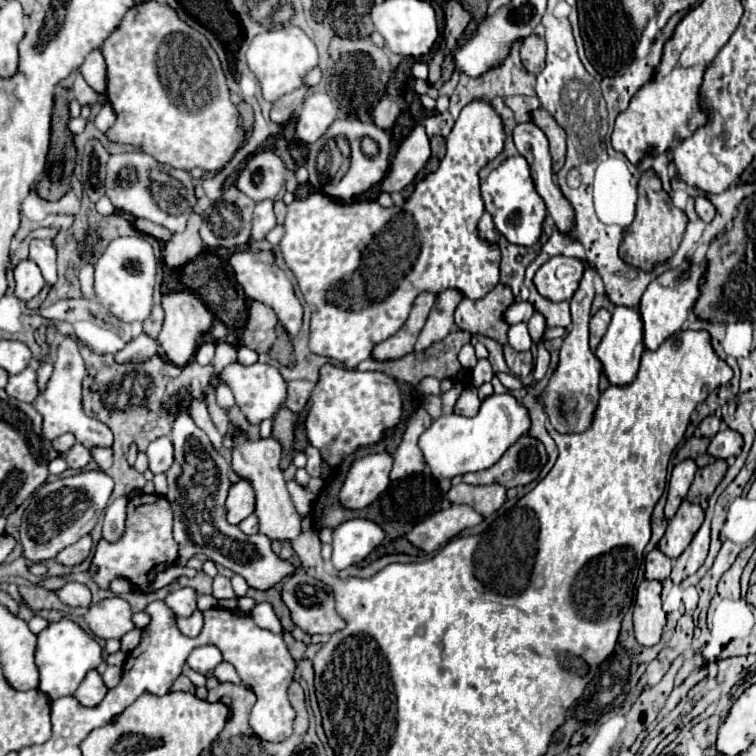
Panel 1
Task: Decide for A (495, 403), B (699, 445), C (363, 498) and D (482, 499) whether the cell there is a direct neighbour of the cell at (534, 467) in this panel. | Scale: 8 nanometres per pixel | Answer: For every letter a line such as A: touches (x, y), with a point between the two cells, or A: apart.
A: touches (499, 459)
B: apart
C: apart
D: touches (484, 485)

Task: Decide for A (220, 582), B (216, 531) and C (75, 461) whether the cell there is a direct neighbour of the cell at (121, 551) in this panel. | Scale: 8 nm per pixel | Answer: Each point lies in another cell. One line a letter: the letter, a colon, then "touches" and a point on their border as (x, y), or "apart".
A: apart
B: touches (171, 529)
C: apart

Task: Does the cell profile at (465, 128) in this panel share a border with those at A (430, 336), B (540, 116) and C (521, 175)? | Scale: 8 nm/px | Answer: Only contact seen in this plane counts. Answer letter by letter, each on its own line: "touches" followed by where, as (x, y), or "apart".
A: touches (453, 288)
B: apart
C: touches (481, 196)

